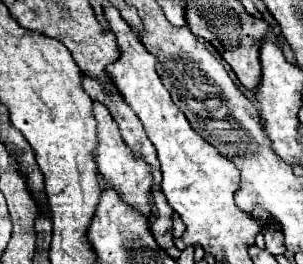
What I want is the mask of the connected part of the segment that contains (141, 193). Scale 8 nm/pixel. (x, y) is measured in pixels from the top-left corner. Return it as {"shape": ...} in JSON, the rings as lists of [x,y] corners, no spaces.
{"shape":[[[94,100],[92,112],[94,112],[94,118],[96,118],[96,122],[98,122],[98,128],[96,128],[98,146],[96,146],[96,152],[94,152],[94,154],[96,154],[96,164],[98,164],[100,176],[102,176],[106,182],[110,182],[110,184],[114,186],[114,190],[118,190],[126,202],[130,202],[130,204],[132,204],[134,208],[138,208],[144,216],[148,216],[150,210],[152,210],[150,200],[148,200],[150,186],[152,186],[152,172],[150,172],[150,166],[144,162],[142,156],[136,156],[134,150],[124,142],[118,122],[112,118],[110,110],[108,110],[102,102]]]}

